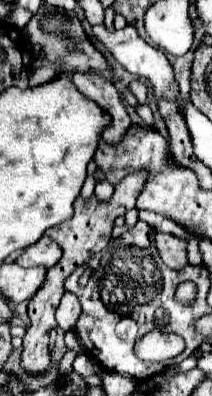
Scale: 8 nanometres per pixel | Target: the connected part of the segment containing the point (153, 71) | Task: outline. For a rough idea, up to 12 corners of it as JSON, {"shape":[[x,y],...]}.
{"shape":[[135,25],[93,33],[129,73],[145,77],[155,97],[179,99],[173,69]]}

